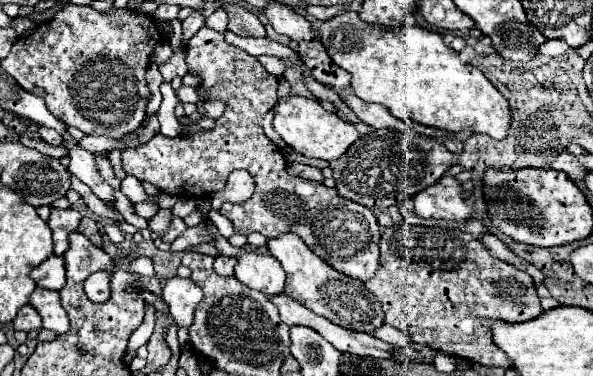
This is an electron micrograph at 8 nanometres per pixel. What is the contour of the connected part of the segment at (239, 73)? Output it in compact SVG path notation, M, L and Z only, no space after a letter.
M201 28L187 42L187 60L185 62L189 66L189 72L199 78L199 86L195 86L195 90L205 92L207 94L205 100L223 100L225 112L215 120L215 126L211 130L187 134L187 136L175 136L175 138L157 134L143 146L123 150L125 172L135 176L137 180L151 182L165 194L195 200L197 196L201 198L201 196L211 196L215 192L221 192L227 184L229 174L237 168L243 168L255 178L253 196L243 204L225 202L221 206L221 214L233 222L233 226L239 234L247 236L251 232L259 232L265 238L275 238L283 232L293 232L319 258L323 258L329 266L333 266L341 274L347 274L351 278L363 280L363 282L373 278L375 272L379 270L379 238L381 238L375 214L371 210L367 210L367 206L359 206L357 202L349 202L347 198L339 196L339 192L335 188L327 188L321 182L311 182L311 180L289 176L285 156L263 132L261 120L277 102L277 78L273 74L269 74L255 56L227 44L223 40L223 34L215 32L211 28Z

